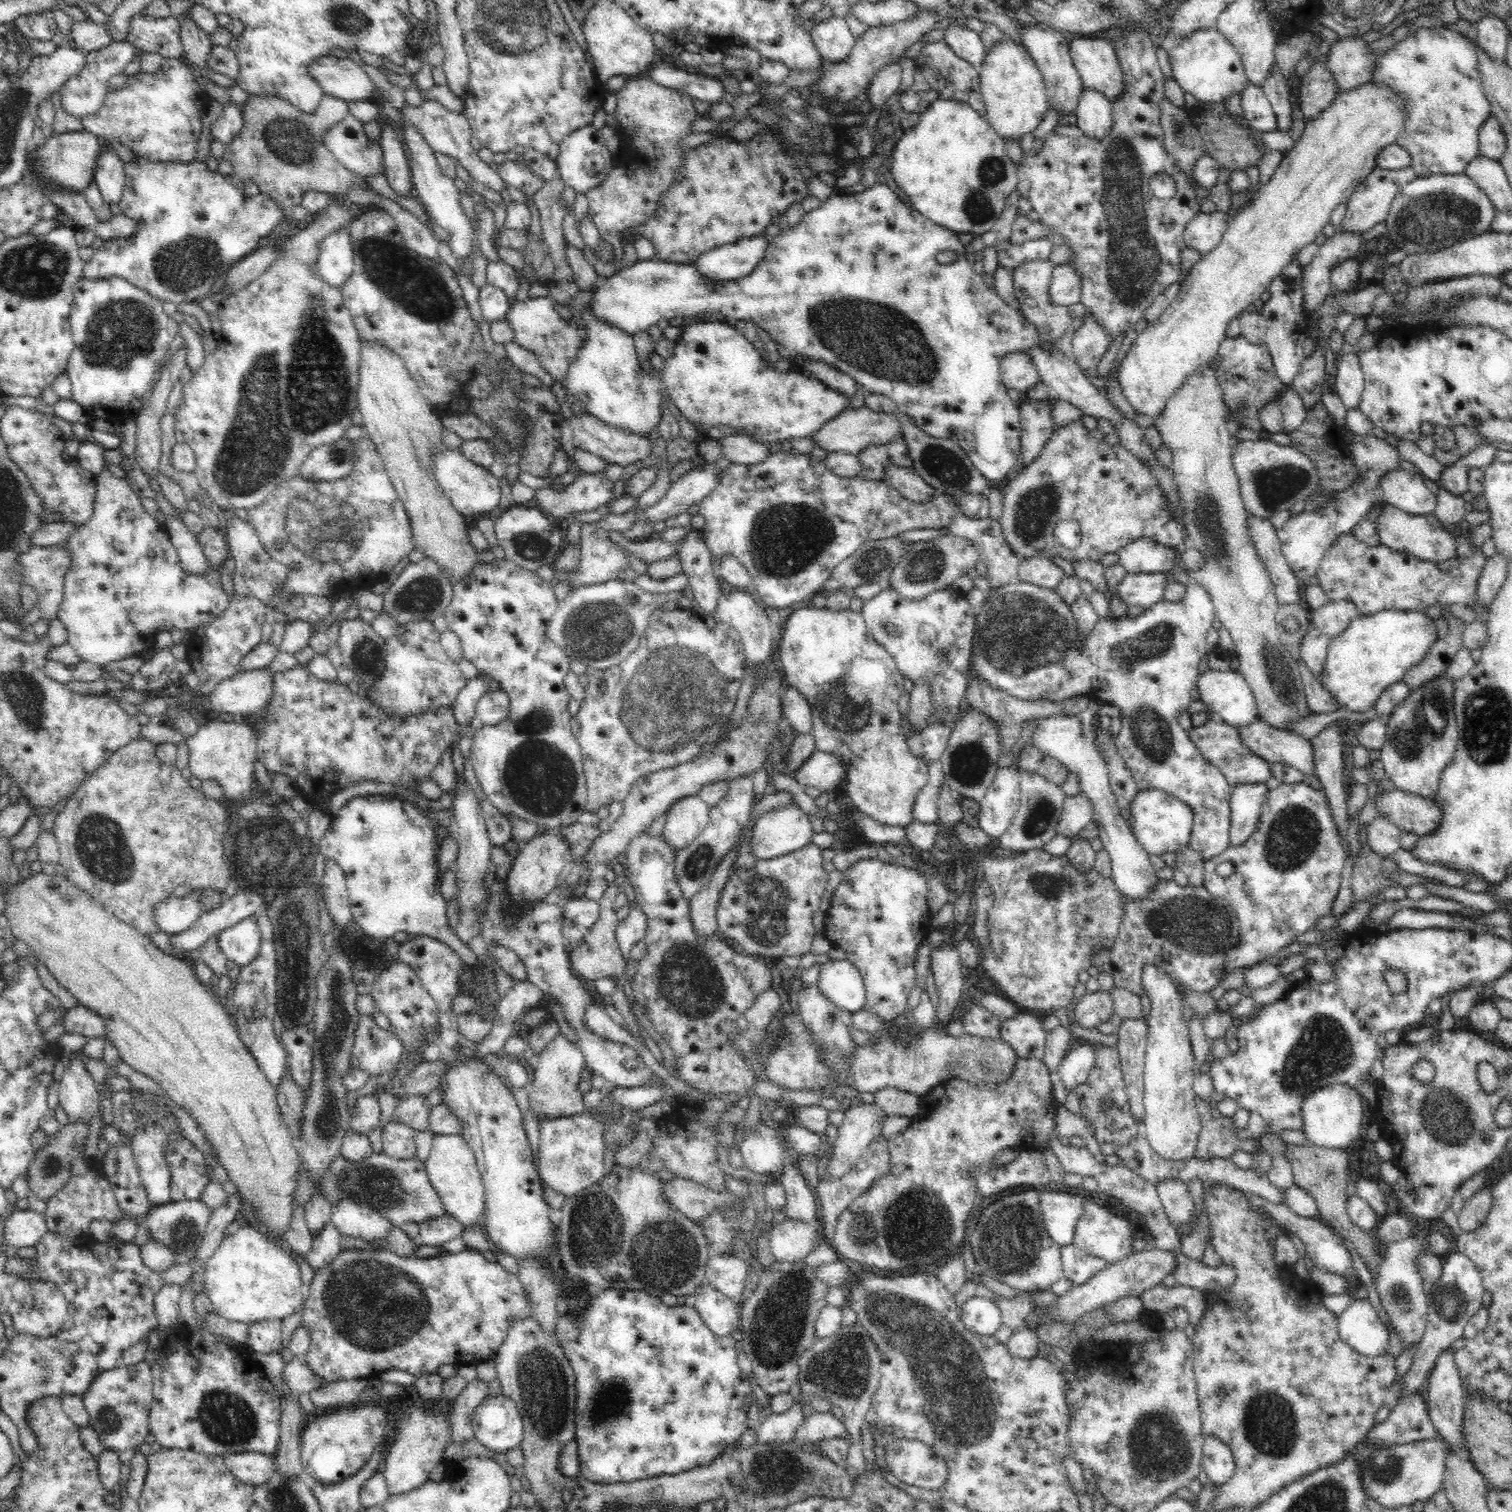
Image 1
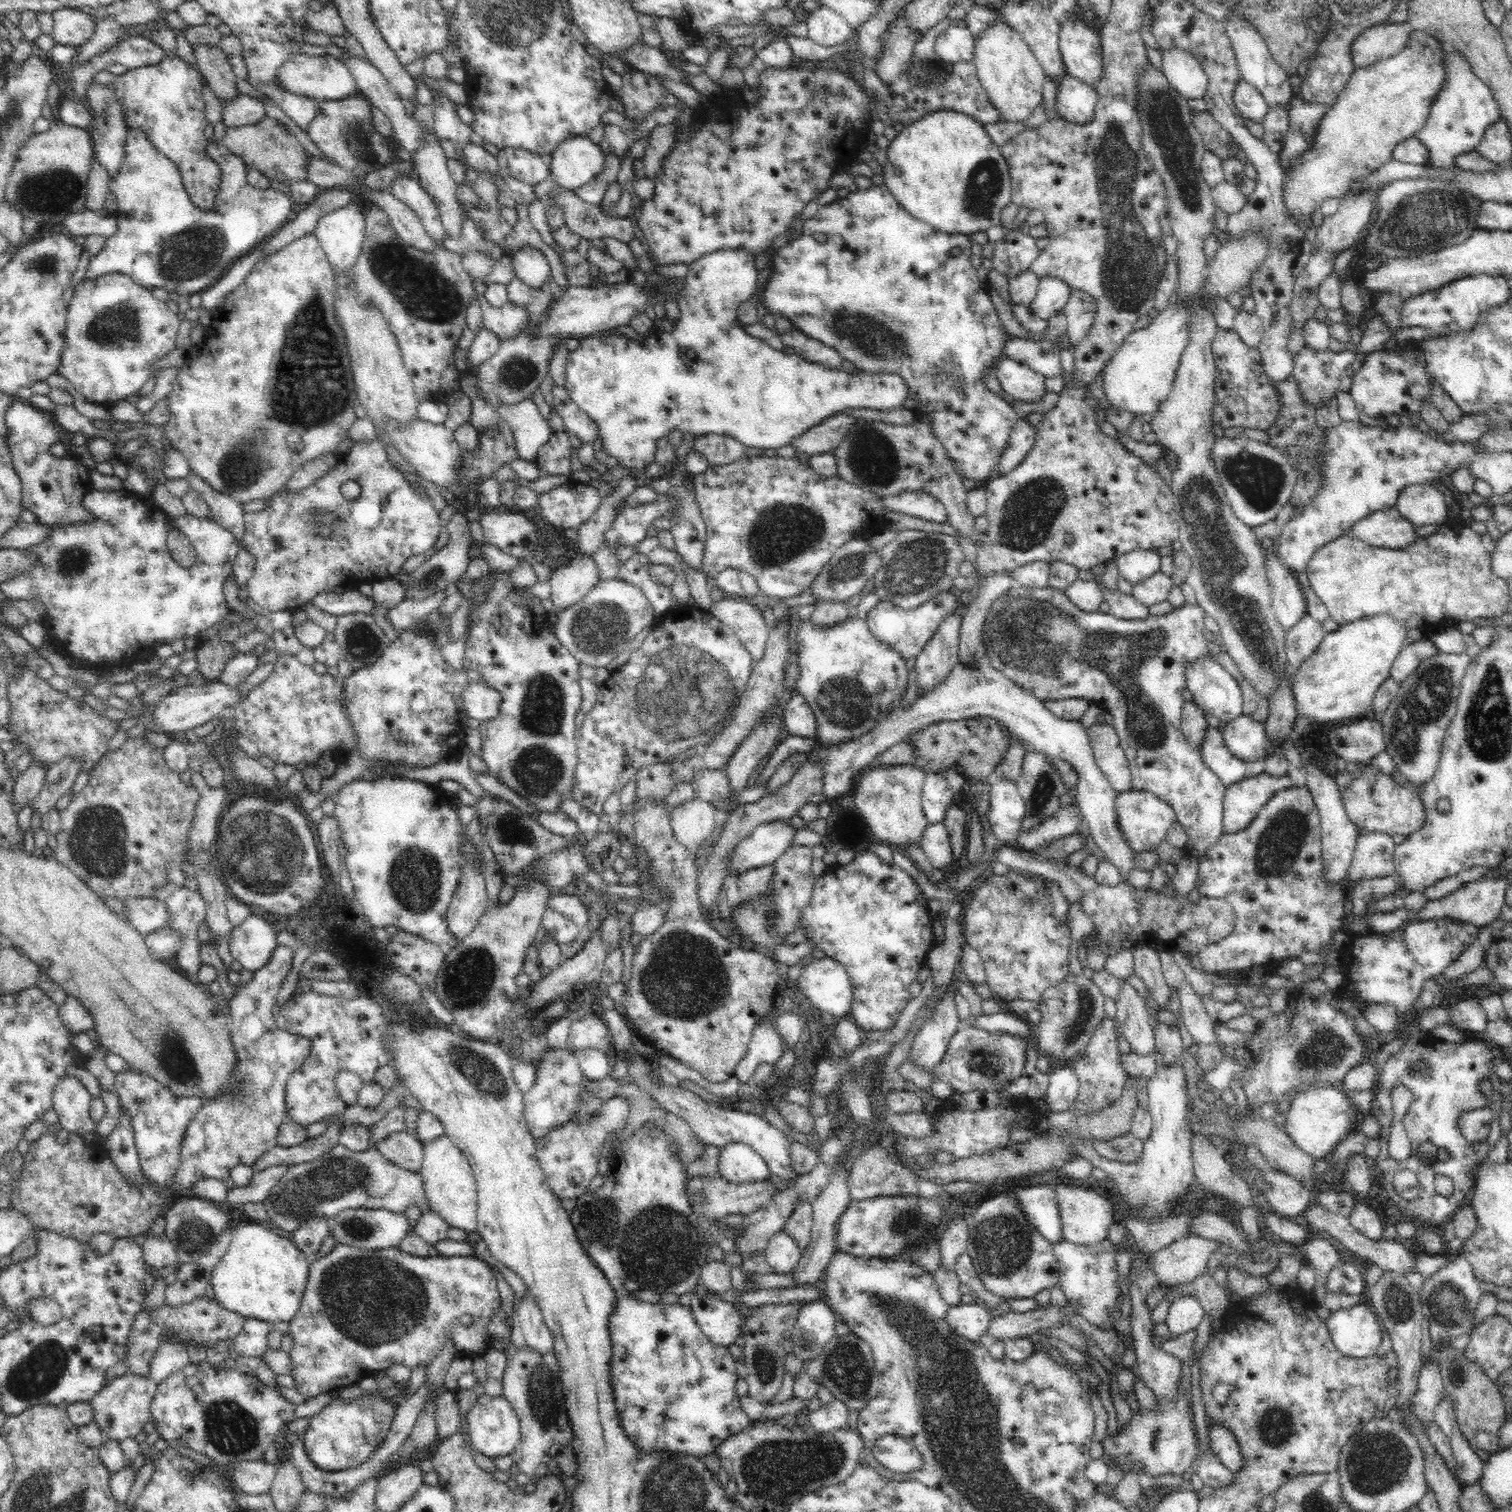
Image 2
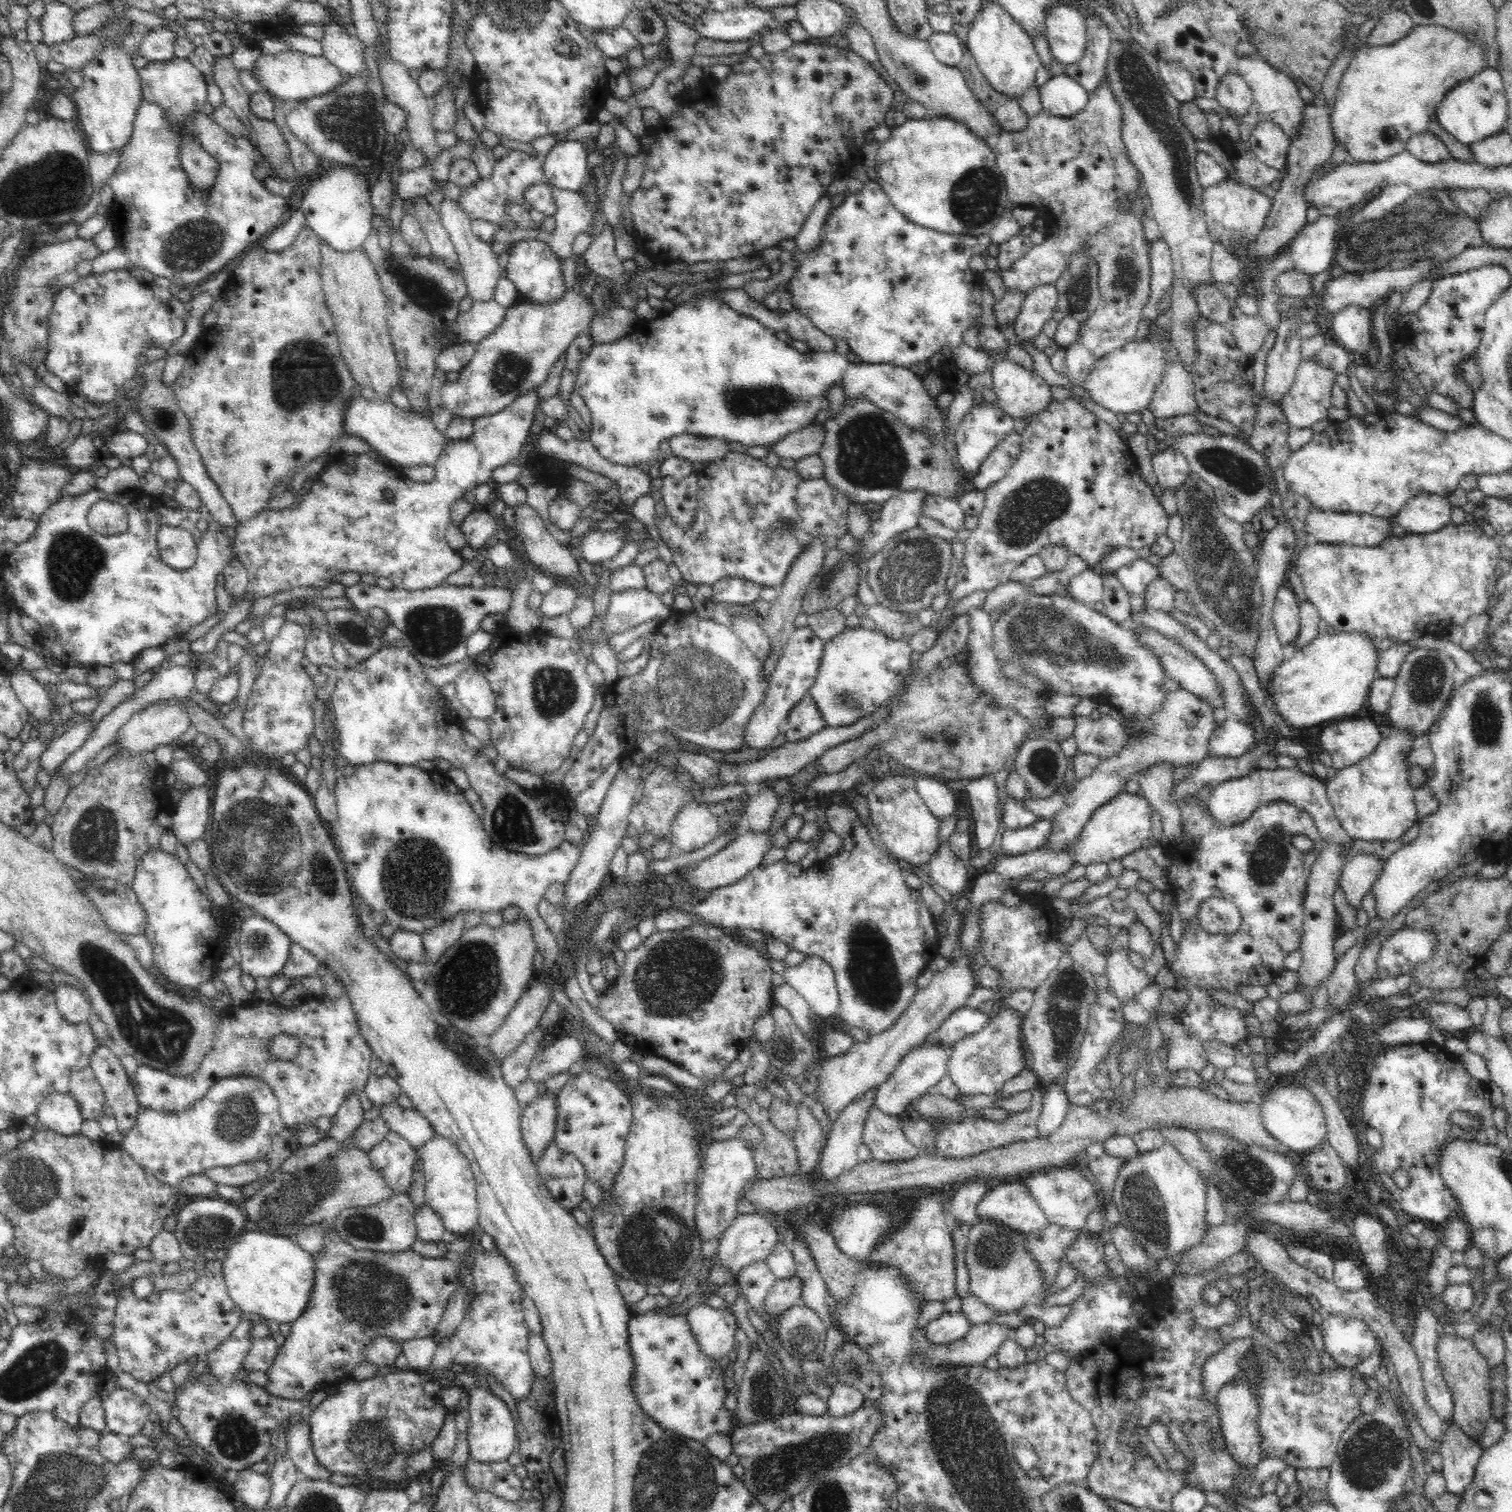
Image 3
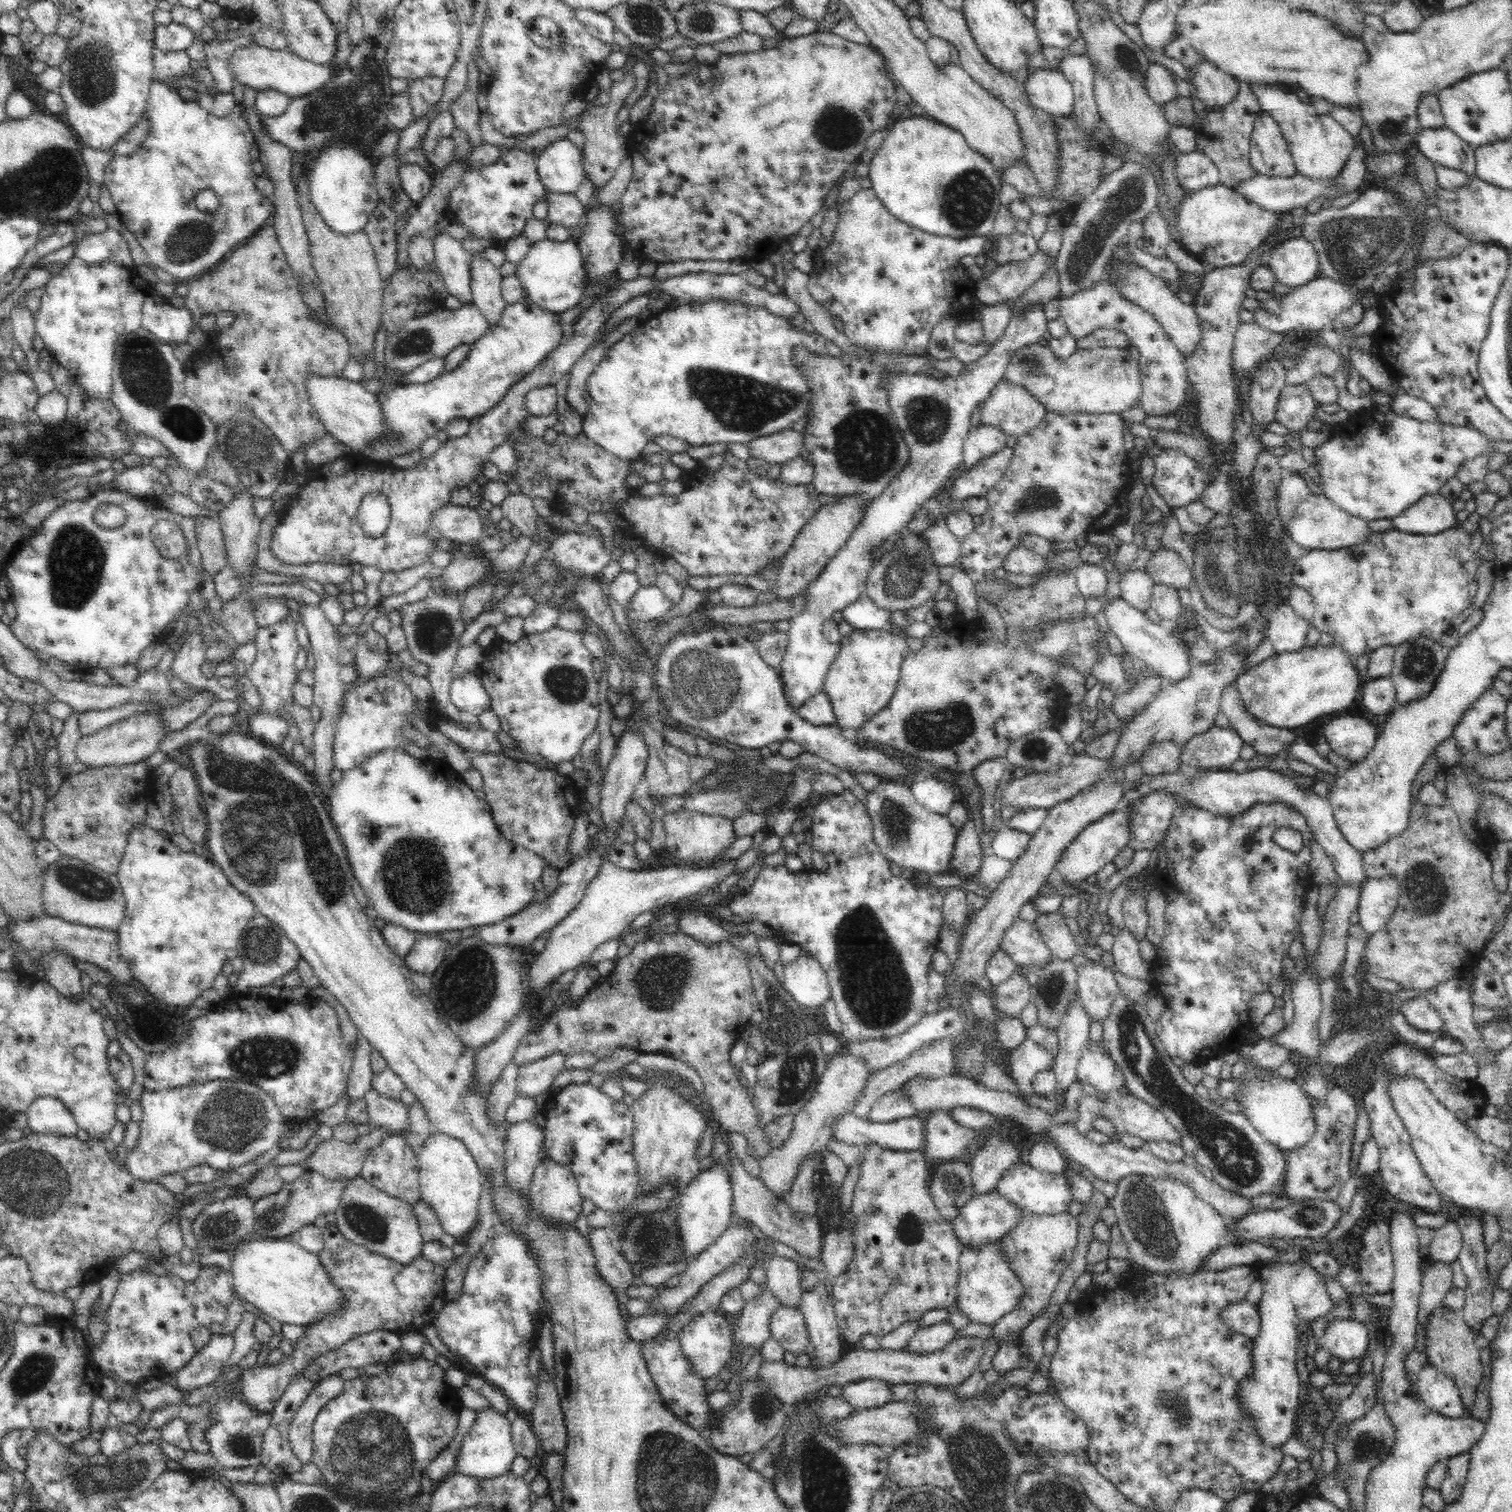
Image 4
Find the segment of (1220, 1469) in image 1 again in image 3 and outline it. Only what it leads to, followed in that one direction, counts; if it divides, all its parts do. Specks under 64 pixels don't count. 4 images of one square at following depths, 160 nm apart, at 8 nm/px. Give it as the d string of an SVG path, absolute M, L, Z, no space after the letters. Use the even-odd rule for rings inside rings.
M1240 1379L1226 1383L1217 1394L1217 1406L1225 1449L1235 1462L1254 1472L1263 1456L1261 1433L1257 1421L1260 1408L1257 1406L1257 1398L1252 1393L1252 1389L1246 1385L1246 1381L1240 1381Z

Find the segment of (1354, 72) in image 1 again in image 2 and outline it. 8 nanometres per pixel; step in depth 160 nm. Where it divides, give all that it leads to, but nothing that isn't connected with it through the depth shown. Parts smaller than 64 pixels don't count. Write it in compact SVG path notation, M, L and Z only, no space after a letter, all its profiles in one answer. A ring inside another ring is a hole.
M1390 19L1364 30L1351 45L1352 70L1370 66L1406 50L1414 30L1407 21L1395 24Z

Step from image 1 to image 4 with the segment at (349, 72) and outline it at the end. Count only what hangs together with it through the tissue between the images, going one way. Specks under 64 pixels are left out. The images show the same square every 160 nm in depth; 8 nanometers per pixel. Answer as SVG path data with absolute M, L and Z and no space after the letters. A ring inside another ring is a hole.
M254 45L248 48L238 48L229 59L229 67L236 74L236 80L239 80L244 88L252 87L257 91L272 89L288 95L291 99L321 89L330 80L330 76L336 72L330 63L320 64L302 59L290 51Z

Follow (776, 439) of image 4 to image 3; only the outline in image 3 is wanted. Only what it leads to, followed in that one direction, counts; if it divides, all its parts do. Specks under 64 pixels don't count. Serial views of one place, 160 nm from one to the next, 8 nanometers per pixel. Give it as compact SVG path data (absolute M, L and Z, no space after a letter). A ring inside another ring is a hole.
M812 424L803 429L790 433L782 442L776 442L774 446L769 447L769 451L778 454L784 458L799 459L818 454L820 448L824 446L825 428L823 424Z

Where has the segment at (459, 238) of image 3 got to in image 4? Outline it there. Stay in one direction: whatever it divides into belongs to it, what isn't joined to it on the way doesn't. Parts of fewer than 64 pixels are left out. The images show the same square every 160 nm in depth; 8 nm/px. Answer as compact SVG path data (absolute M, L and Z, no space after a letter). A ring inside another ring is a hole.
M481 253L470 254L470 295L472 304L484 313L492 327L500 320L500 314L507 305L501 295L503 276L500 275L500 269Z

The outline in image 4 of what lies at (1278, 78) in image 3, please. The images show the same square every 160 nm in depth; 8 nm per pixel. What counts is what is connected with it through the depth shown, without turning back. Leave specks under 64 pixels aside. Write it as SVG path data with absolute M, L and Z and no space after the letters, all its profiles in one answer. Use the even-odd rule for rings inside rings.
M1248 82L1248 87L1256 96L1261 113L1268 114L1280 127L1282 136L1288 143L1296 172L1310 178L1334 178L1338 176L1344 162L1354 148L1354 139L1342 125L1331 116L1317 114L1310 104L1304 104L1295 90L1288 86L1278 86L1267 82Z

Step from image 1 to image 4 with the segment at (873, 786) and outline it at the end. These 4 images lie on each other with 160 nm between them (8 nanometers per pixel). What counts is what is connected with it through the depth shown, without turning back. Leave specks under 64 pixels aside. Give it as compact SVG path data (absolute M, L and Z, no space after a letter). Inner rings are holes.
M854 629L848 635L841 638L838 652L834 662L831 662L824 678L822 691L828 695L828 701L832 703L832 711L836 717L836 724L841 728L858 729L864 722L878 714L884 706L890 702L898 686L902 662L911 653L906 639L902 635L884 630L859 630ZM885 780L868 791L866 810L873 822L873 837L880 852L903 867L907 875L932 876L951 872L950 858L957 829L947 815L924 808L913 795L909 783Z

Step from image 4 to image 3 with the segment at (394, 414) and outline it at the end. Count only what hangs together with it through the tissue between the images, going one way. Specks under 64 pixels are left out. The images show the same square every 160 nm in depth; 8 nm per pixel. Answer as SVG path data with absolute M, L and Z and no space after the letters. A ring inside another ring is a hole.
M576 286L564 290L564 294L554 302L516 302L507 307L503 323L489 337L477 343L474 356L460 370L459 379L455 383L448 380L442 387L434 384L428 399L431 408L444 404L456 417L475 419L500 412L524 393L536 391L547 379L550 369L560 355L568 349L570 342L578 338L581 332L589 333L595 317L595 308L592 299L585 298Z

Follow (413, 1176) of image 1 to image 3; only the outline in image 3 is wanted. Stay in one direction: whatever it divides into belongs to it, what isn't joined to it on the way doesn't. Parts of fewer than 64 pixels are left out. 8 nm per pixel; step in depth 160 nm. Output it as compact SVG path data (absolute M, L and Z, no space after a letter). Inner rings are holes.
M346 1144L336 1152L336 1156L324 1158L314 1166L292 1174L282 1173L247 1200L243 1209L253 1228L268 1234L295 1237L305 1226L321 1223L322 1220L333 1222L342 1210L376 1206L389 1201L396 1193L373 1166L368 1151Z

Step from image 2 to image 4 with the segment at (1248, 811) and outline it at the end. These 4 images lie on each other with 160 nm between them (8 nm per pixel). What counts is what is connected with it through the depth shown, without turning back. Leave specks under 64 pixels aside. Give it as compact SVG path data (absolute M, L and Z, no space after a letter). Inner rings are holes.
M1267 768L1248 769L1238 773L1228 769L1201 769L1194 776L1186 776L1180 771L1166 773L1155 777L1144 775L1141 786L1146 791L1171 792L1181 798L1181 802L1187 802L1199 806L1204 810L1221 817L1235 817L1258 803L1280 802L1296 809L1307 818L1313 832L1314 840L1328 853L1335 871L1345 884L1358 884L1366 882L1367 876L1362 869L1362 855L1356 847L1352 846L1347 838L1344 838L1338 828L1333 808L1329 797L1318 795L1310 785L1304 786L1295 781L1296 777L1286 775L1278 770Z

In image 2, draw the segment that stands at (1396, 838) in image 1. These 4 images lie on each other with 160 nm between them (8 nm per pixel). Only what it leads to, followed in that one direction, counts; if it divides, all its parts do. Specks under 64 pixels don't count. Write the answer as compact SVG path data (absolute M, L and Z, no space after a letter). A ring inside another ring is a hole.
M1362 832L1357 838L1354 858L1347 872L1348 880L1383 877L1395 872L1395 846L1385 832Z

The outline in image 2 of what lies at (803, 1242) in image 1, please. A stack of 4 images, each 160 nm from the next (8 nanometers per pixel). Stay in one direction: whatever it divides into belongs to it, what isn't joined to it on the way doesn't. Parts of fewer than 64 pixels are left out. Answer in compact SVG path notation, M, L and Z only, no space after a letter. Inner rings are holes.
M783 1230L776 1232L763 1251L768 1264L778 1274L788 1274L798 1264L803 1252L798 1243Z

